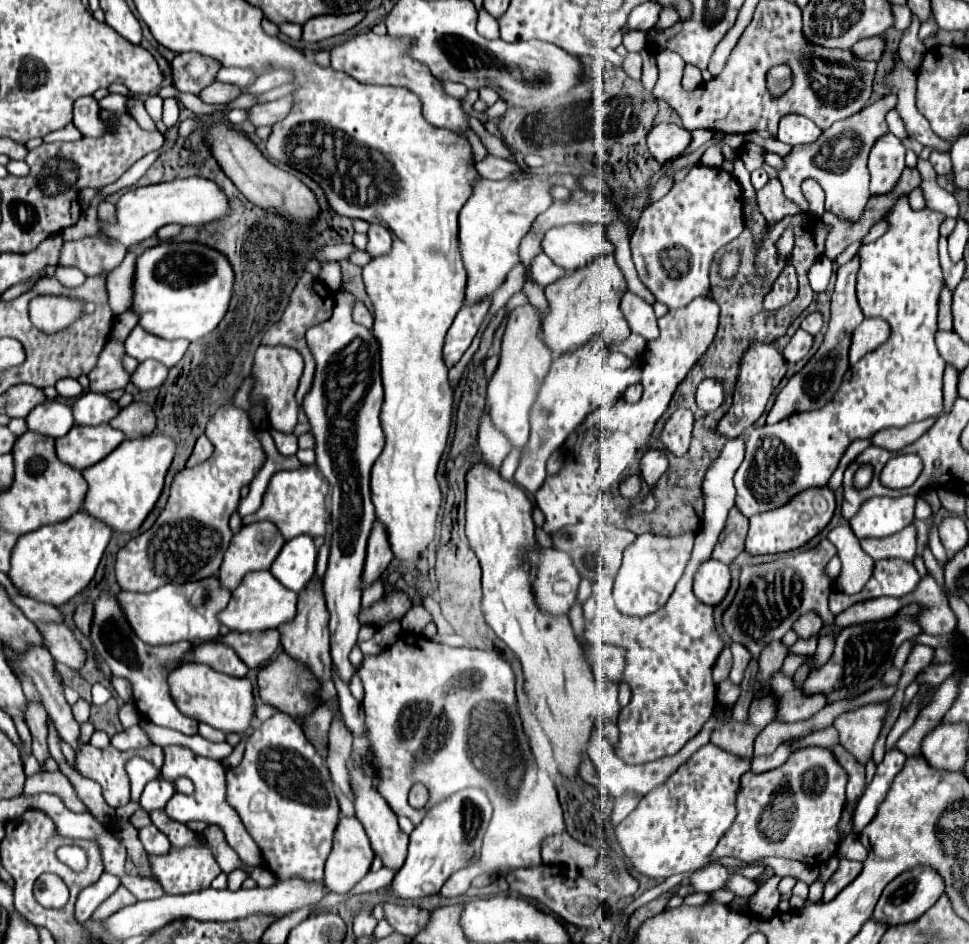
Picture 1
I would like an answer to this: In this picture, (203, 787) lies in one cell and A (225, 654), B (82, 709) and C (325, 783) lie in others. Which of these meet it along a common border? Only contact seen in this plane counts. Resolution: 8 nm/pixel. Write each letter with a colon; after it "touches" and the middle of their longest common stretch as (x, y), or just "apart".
A: apart
B: apart
C: touches (241, 820)

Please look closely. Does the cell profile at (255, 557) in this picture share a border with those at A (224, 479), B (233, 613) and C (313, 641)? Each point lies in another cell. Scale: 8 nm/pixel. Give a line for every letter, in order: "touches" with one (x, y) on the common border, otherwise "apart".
A: touches (223, 554)
B: touches (246, 574)
C: apart

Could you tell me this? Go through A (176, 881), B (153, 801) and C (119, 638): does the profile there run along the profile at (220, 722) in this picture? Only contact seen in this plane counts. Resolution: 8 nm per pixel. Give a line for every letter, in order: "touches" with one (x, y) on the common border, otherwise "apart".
A: apart
B: apart
C: touches (173, 698)

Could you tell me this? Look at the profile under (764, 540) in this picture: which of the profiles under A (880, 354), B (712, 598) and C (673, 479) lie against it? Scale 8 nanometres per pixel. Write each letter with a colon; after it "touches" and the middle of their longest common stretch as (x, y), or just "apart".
A: touches (788, 501)
B: apart
C: apart

